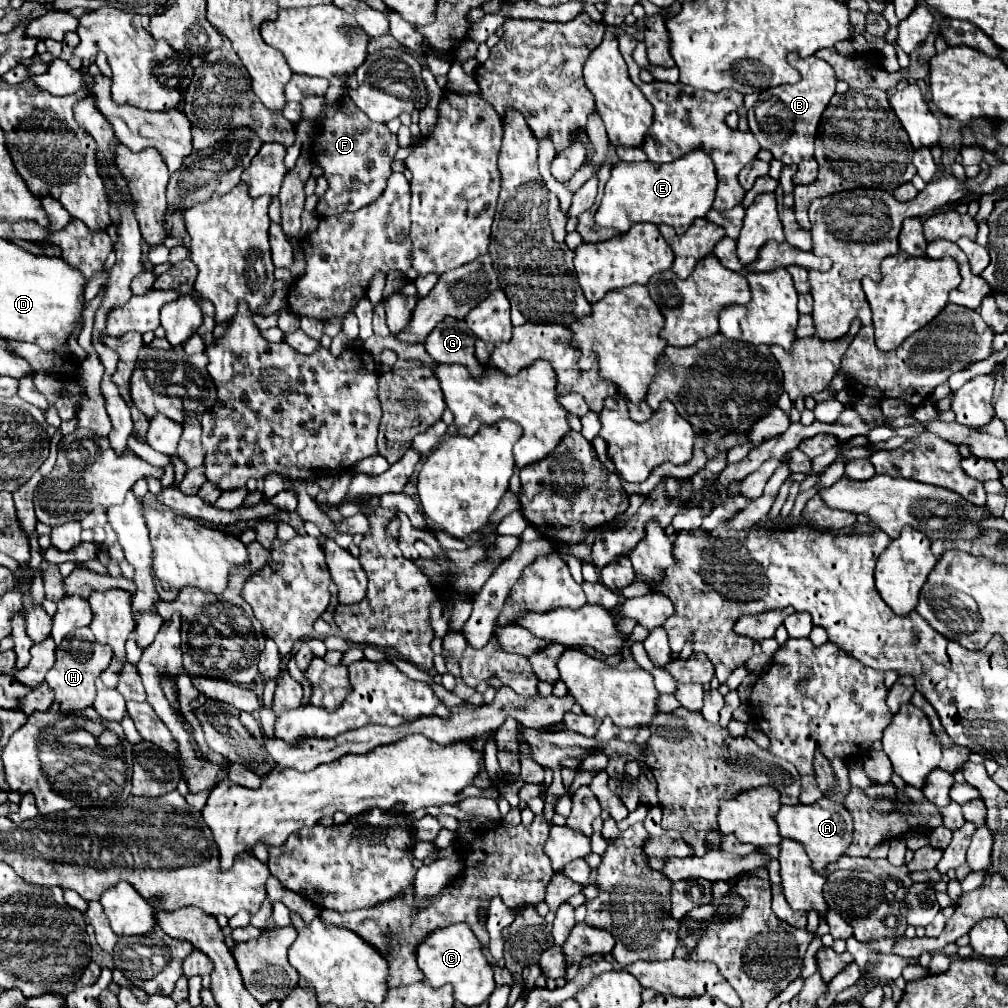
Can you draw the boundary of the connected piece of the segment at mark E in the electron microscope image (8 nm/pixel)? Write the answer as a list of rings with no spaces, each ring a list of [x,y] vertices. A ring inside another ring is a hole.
[[[695,150],[669,164],[655,162],[619,162],[611,170],[611,178],[605,184],[595,222],[605,228],[617,228],[625,234],[637,222],[669,224],[675,232],[683,234],[695,218],[703,218],[713,204],[717,190],[717,174],[711,156]]]

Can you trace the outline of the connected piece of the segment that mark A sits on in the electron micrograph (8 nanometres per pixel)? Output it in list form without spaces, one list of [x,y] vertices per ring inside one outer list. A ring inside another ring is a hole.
[[[827,796],[819,798],[815,804],[809,806],[781,806],[781,810],[775,816],[775,822],[779,824],[779,834],[783,838],[799,840],[799,844],[803,844],[807,856],[811,858],[811,866],[817,872],[823,872],[827,864],[837,862],[851,844],[851,830],[849,830],[853,828],[851,814],[841,804],[833,802]]]

